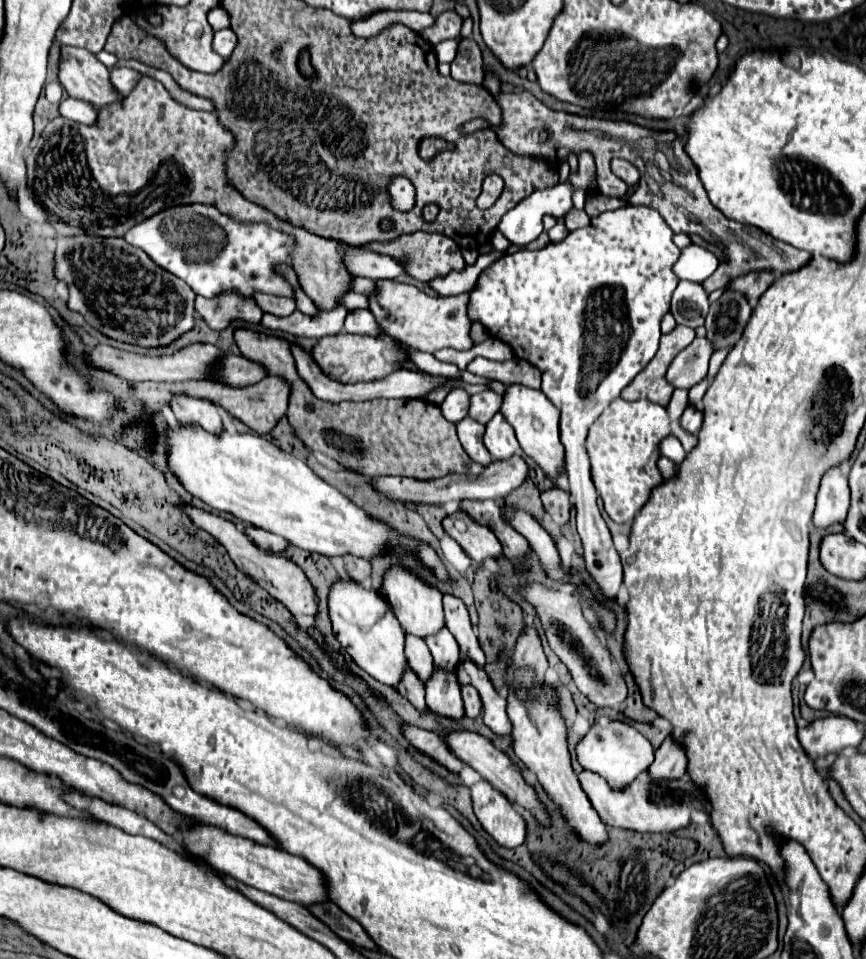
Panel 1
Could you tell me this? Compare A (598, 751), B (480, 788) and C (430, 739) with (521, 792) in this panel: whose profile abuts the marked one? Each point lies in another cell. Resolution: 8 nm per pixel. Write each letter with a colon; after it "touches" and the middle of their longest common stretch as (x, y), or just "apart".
A: apart
B: touches (496, 788)
C: touches (453, 752)

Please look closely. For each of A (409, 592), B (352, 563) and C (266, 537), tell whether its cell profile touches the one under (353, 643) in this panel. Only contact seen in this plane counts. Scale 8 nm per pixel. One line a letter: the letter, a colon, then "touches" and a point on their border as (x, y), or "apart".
A: touches (393, 613)
B: touches (351, 579)
C: apart

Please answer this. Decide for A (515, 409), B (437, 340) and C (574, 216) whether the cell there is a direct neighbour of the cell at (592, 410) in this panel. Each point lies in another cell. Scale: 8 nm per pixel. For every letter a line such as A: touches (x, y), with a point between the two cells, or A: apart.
A: touches (558, 426)
B: touches (467, 308)
C: touches (581, 227)

